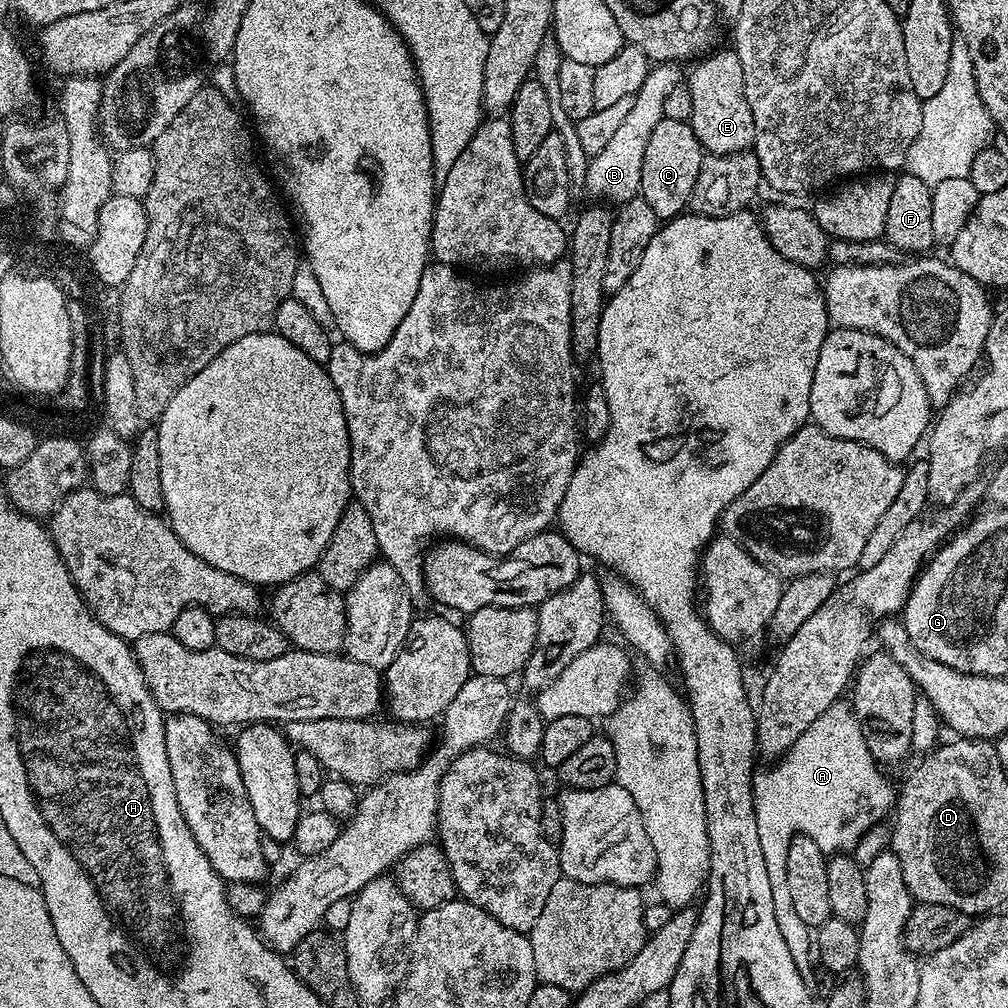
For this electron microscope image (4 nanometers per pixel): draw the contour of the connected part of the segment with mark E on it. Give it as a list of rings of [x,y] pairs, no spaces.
[[[731,47],[715,52],[705,55],[689,76],[687,73],[686,83],[694,105],[690,123],[705,153],[721,156],[747,152],[753,147],[756,131],[754,118],[750,114],[750,102],[746,102],[742,62],[738,62],[738,54]]]

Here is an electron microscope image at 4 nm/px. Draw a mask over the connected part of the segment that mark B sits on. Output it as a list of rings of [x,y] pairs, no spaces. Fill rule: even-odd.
[[[660,62],[649,67],[646,82],[642,82],[636,95],[632,97],[630,114],[626,114],[622,126],[618,126],[618,131],[610,137],[610,142],[606,142],[606,146],[602,146],[602,150],[598,150],[598,154],[588,161],[582,188],[592,195],[593,201],[619,206],[633,200],[639,193],[642,182],[642,154],[646,154],[646,142],[654,126],[658,126],[658,122],[664,119],[666,94],[670,94],[670,90],[682,82],[680,68],[681,65],[676,62]]]

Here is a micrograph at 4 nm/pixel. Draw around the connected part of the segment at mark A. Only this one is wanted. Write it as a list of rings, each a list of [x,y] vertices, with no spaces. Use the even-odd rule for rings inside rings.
[[[839,700],[829,706],[826,711],[818,716],[807,727],[800,738],[798,738],[798,742],[794,744],[790,748],[788,752],[784,754],[778,761],[775,761],[772,765],[768,766],[768,769],[762,770],[759,769],[753,773],[752,778],[752,797],[754,798],[755,804],[755,817],[757,819],[758,825],[758,838],[761,839],[762,845],[762,854],[765,855],[766,859],[766,870],[770,879],[770,888],[774,892],[774,908],[775,908],[775,918],[778,921],[778,930],[781,931],[783,938],[786,941],[786,946],[790,949],[790,954],[793,955],[794,964],[798,968],[798,972],[802,974],[802,978],[804,981],[811,983],[813,981],[812,977],[812,964],[814,968],[814,940],[812,937],[812,930],[806,926],[806,924],[802,921],[802,918],[799,917],[797,913],[794,912],[793,903],[790,902],[790,894],[788,892],[788,888],[786,886],[785,880],[785,870],[786,870],[786,857],[789,854],[790,842],[796,836],[808,836],[812,837],[815,843],[818,844],[820,848],[823,849],[825,855],[833,856],[840,854],[848,854],[851,853],[857,844],[859,843],[862,835],[866,834],[870,828],[875,826],[876,824],[883,823],[888,815],[893,811],[895,805],[895,797],[896,792],[894,786],[892,788],[891,784],[888,782],[887,778],[884,776],[883,772],[885,772],[873,758],[873,755],[870,754],[869,747],[866,746],[866,740],[862,737],[862,730],[860,723],[858,722],[855,713],[852,711],[851,705],[846,703],[845,701]]]

